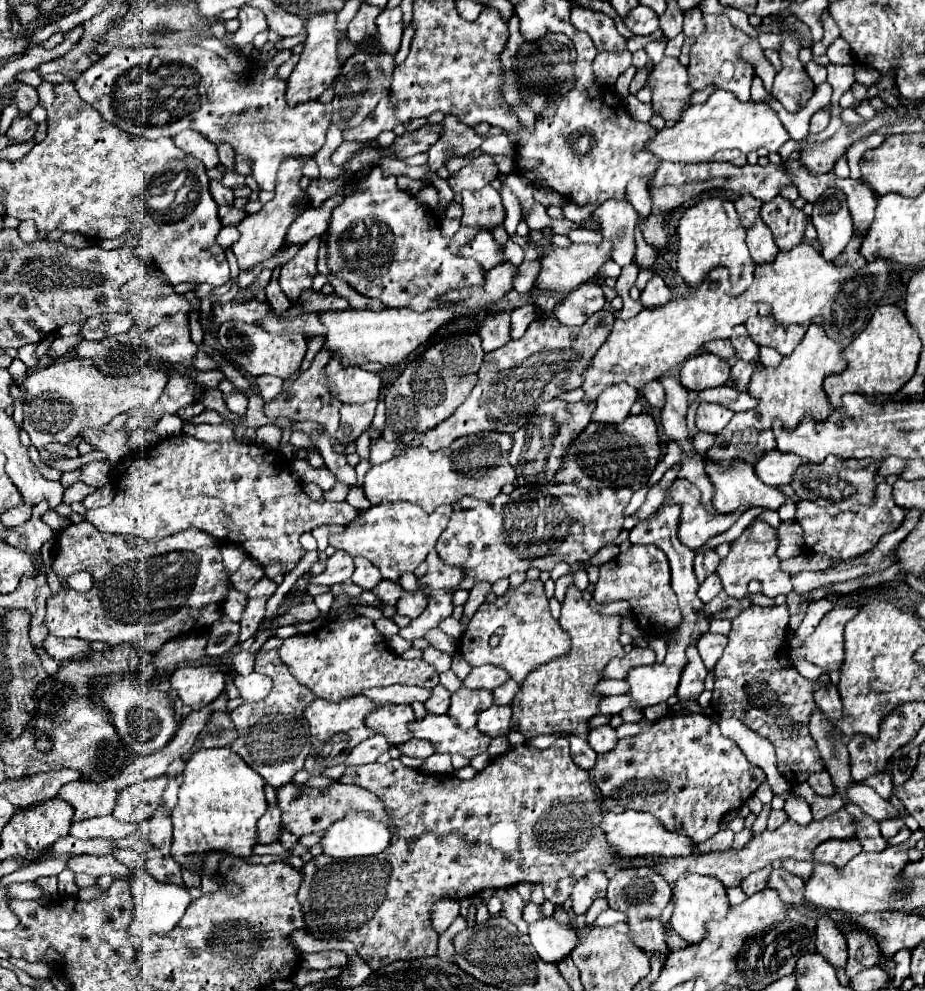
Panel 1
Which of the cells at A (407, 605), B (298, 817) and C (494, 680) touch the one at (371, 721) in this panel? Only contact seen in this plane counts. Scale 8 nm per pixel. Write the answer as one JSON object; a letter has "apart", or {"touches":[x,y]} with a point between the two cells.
{"A":"apart","B":"apart","C":"apart"}

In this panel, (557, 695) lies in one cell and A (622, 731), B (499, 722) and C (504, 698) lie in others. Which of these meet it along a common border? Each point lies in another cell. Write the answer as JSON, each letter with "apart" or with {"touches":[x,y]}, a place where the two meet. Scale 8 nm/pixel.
{"A":"apart","B":{"touches":[511,716]},"C":{"touches":[515,694]}}

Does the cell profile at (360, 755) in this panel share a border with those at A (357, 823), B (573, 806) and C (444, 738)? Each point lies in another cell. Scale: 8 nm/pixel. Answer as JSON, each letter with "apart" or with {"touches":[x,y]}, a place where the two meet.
{"A":"apart","B":{"touches":[360,764]},"C":"apart"}

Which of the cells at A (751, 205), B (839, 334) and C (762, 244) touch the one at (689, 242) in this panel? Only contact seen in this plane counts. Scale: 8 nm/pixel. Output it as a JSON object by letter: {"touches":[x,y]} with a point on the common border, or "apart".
{"A":{"touches":[738,216]},"B":{"touches":[750,283]},"C":{"touches":[748,249]}}

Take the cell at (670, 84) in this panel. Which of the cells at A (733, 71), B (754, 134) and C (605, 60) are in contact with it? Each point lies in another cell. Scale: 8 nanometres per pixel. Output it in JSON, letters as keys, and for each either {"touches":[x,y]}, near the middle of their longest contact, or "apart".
{"A":{"touches":[687,80]},"B":{"touches":[682,111]},"C":"apart"}

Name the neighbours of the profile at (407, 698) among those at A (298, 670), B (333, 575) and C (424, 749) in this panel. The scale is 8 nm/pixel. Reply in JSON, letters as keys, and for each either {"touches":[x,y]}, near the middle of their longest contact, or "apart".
{"A":{"touches":[395,684]},"B":"apart","C":"apart"}

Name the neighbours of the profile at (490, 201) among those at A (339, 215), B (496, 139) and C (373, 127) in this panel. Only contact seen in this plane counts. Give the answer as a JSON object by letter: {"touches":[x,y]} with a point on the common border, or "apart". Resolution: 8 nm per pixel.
{"A":{"touches":[470,226]},"B":"apart","C":"apart"}

